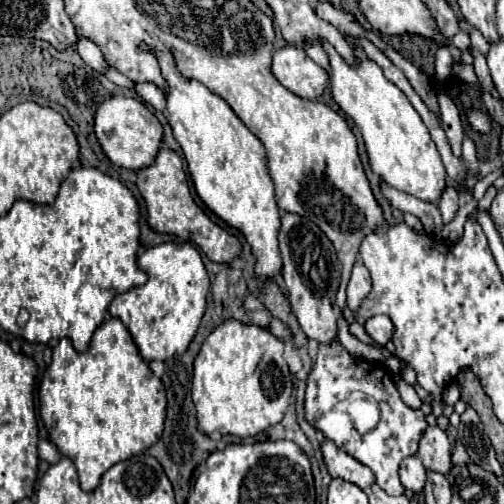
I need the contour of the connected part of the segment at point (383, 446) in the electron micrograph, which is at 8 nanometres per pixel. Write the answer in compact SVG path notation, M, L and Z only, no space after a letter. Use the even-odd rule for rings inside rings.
M339 339L331 341L329 345L319 345L317 359L307 379L307 393L305 393L305 419L309 425L319 429L327 439L331 439L339 449L367 465L377 479L377 485L387 495L403 495L405 487L399 481L399 465L405 457L417 453L417 441L421 433L425 433L425 413L421 409L407 407L393 383L389 369L383 363L369 363L353 357ZM353 391L365 391L369 397L377 399L381 405L381 421L377 427L365 435L359 435L351 425L347 413L333 413L333 405L339 399L349 397Z

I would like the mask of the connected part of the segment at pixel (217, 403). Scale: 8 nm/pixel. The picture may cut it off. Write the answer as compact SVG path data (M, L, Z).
M227 319L217 325L211 335L205 339L193 367L193 403L197 407L199 429L203 433L219 431L221 435L251 437L265 431L271 425L277 425L289 405L293 393L293 377L283 359L283 341L275 337L267 327L255 323L241 323L237 319Z

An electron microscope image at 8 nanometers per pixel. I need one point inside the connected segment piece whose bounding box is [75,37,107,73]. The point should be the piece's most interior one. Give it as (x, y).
(89, 52)

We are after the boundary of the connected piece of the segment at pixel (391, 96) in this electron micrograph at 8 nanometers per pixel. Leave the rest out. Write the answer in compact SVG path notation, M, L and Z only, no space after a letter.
M347 37L347 43L353 47L357 65L345 63L335 47L321 39L331 65L333 99L361 129L371 169L381 175L387 185L415 195L423 201L435 203L445 187L445 167L425 123L421 121L415 107L409 103L407 95L383 75L383 69L365 55L355 39Z

